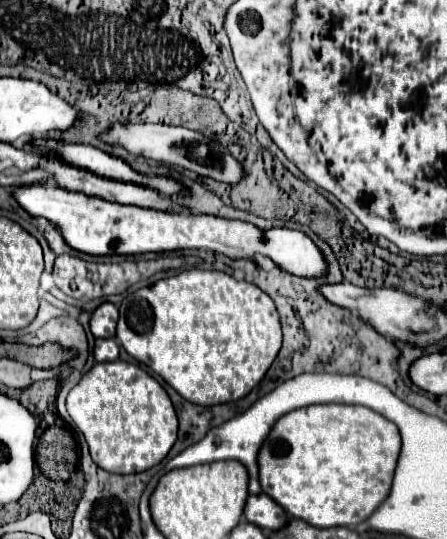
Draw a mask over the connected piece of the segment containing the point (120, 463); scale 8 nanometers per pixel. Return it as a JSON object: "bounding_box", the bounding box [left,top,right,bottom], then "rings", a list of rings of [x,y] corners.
{"bounding_box":[67,362,177,474],"rings":[[[129,362],[95,364],[67,396],[67,412],[83,432],[91,458],[107,472],[131,474],[159,464],[177,440],[177,416],[163,386]]]}

